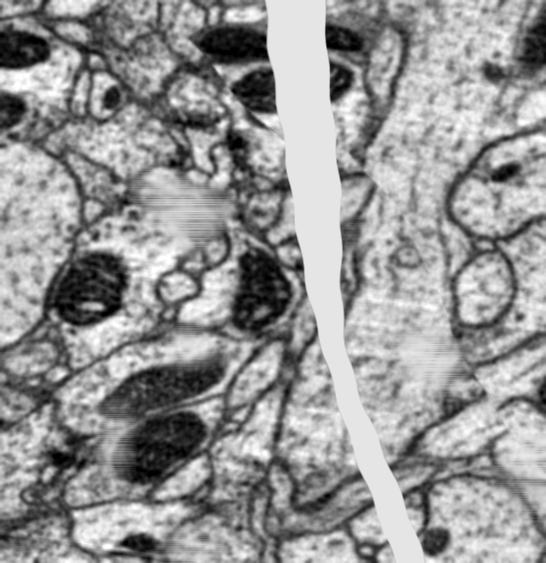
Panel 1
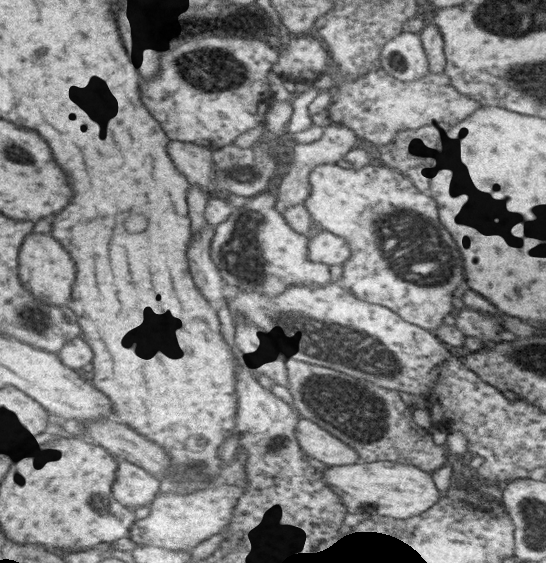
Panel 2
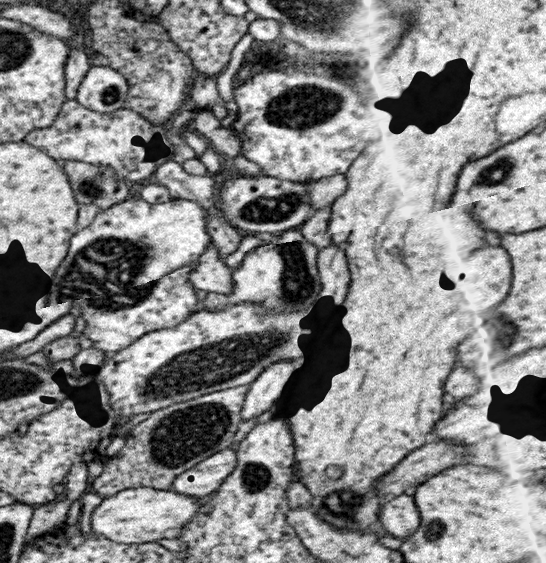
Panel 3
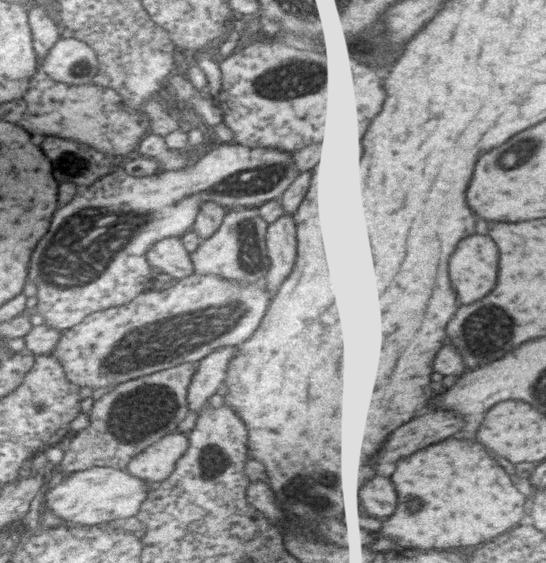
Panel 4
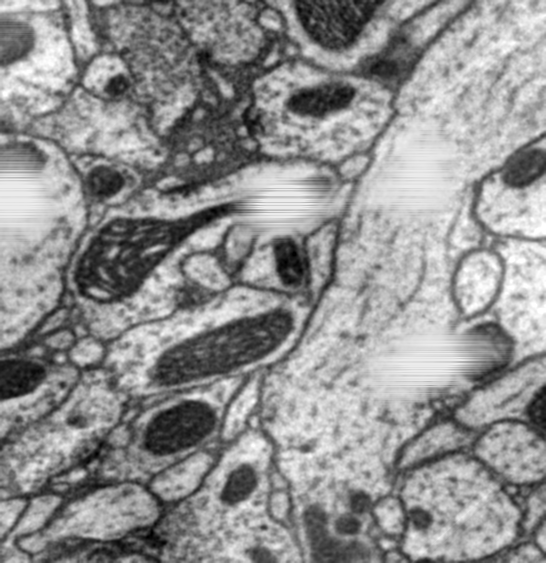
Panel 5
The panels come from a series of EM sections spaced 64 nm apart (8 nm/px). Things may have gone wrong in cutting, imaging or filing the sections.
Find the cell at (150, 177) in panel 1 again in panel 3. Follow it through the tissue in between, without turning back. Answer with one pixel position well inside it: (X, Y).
(171, 175)

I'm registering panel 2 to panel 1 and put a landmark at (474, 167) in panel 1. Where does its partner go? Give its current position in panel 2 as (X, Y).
(55, 153)

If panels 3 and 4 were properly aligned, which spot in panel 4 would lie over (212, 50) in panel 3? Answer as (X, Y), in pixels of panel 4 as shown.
(193, 22)

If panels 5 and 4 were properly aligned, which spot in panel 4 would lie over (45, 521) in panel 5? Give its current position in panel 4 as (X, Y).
(25, 506)

